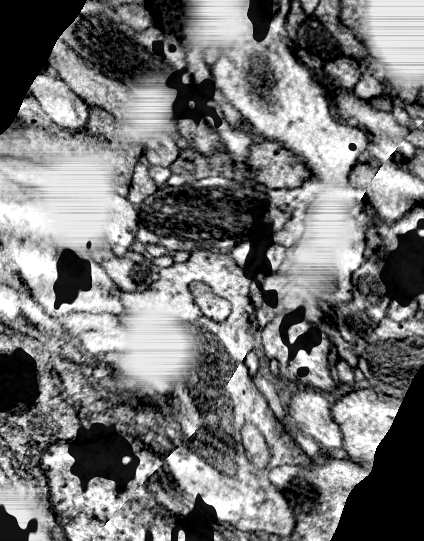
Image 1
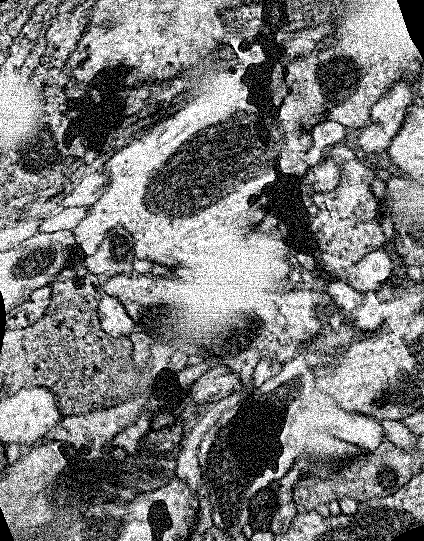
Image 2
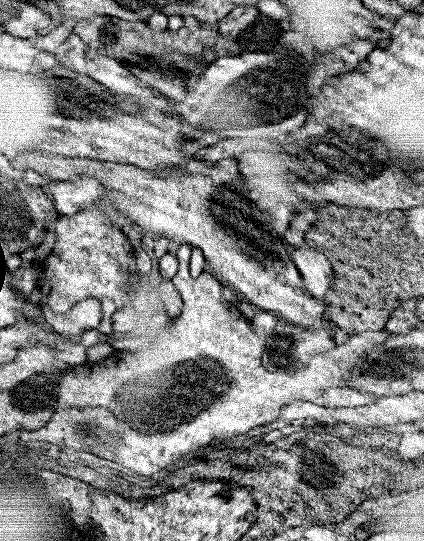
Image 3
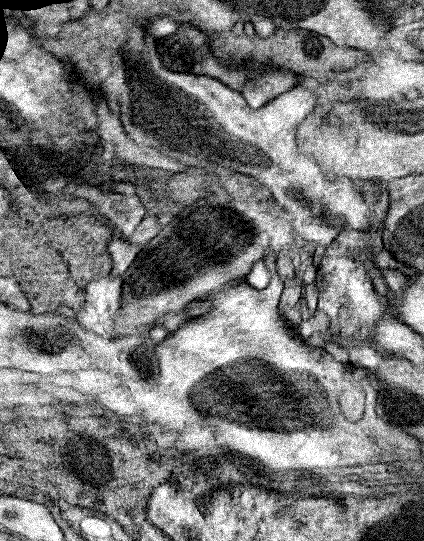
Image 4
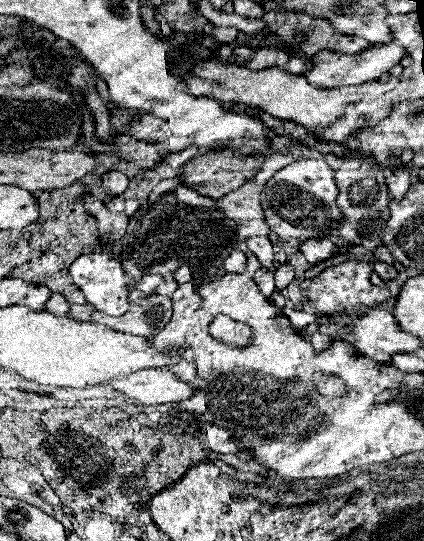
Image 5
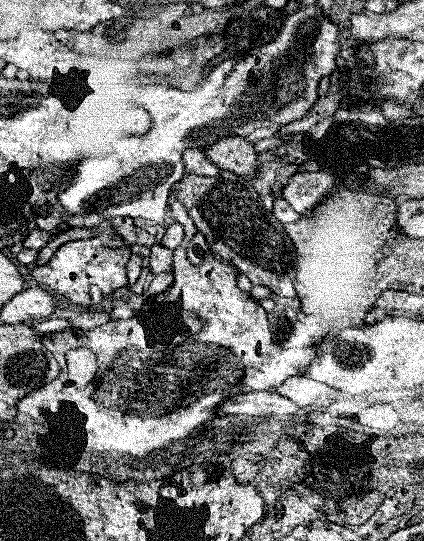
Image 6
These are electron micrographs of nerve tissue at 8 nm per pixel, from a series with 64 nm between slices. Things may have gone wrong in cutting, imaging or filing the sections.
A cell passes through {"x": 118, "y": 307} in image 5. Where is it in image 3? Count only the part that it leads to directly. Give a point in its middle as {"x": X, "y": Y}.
{"x": 313, "y": 265}

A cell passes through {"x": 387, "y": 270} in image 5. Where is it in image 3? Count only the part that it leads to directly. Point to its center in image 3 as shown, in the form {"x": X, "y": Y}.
{"x": 24, "y": 280}

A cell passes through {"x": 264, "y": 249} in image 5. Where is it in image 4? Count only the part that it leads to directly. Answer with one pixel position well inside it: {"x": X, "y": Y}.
{"x": 284, "y": 267}

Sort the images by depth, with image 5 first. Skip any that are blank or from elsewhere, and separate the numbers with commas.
5, 1, 6, 4, 2, 3

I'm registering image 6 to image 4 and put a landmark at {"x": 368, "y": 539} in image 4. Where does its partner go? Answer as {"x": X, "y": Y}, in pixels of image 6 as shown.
{"x": 70, "y": 515}

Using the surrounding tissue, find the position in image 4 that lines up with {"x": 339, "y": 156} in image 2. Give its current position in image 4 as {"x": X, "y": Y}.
{"x": 363, "y": 332}

